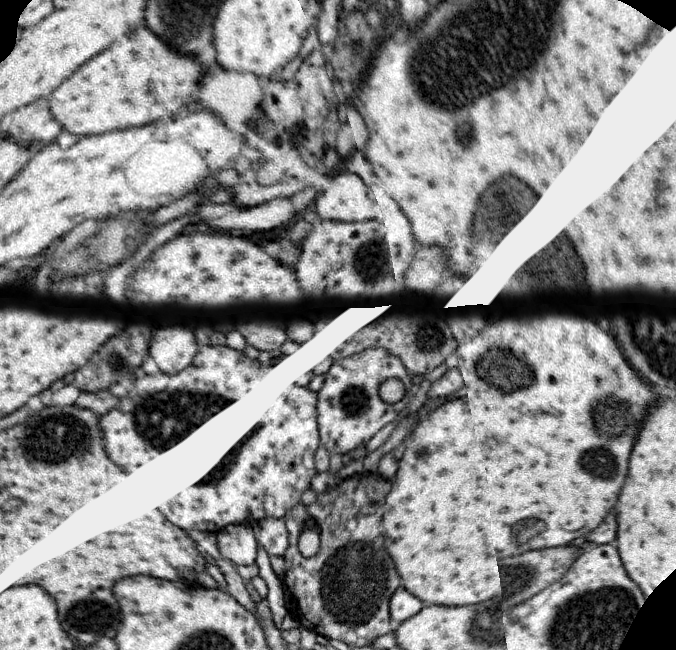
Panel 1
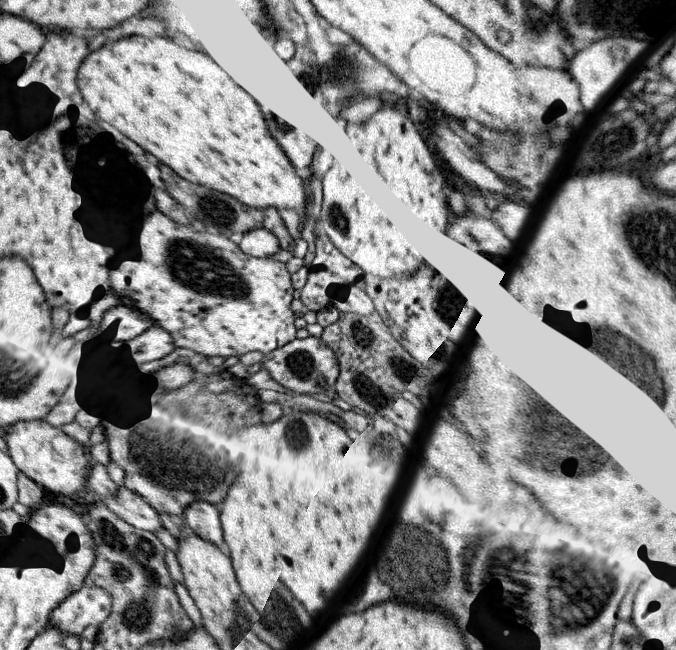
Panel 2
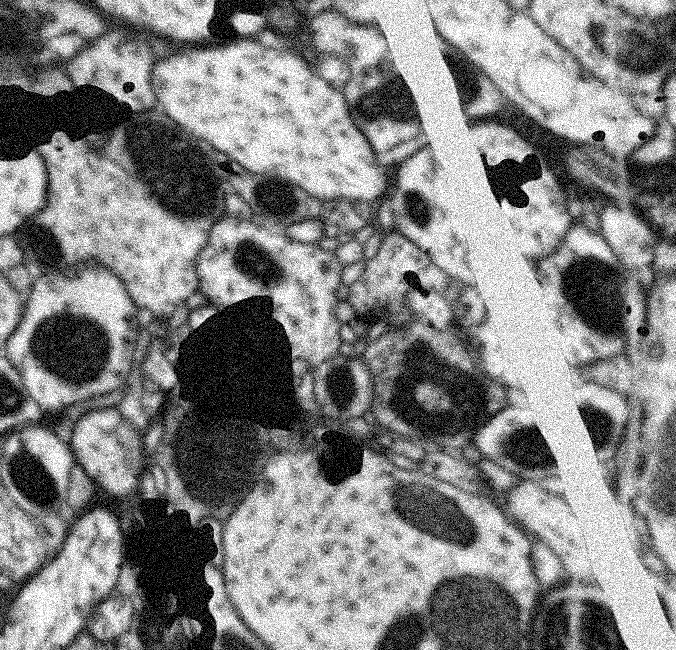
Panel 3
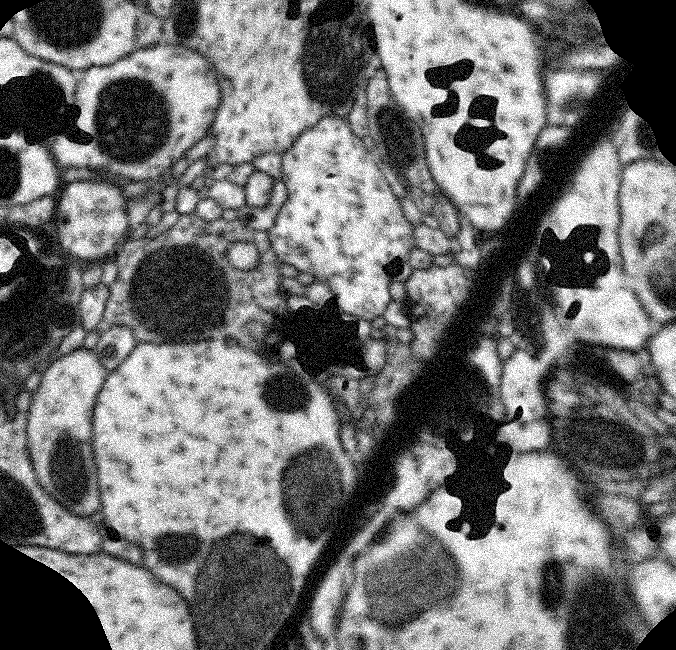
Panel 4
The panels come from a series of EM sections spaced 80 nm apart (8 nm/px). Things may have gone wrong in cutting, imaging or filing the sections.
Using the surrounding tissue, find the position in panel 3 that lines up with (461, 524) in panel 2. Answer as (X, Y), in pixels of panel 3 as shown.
(524, 581)

